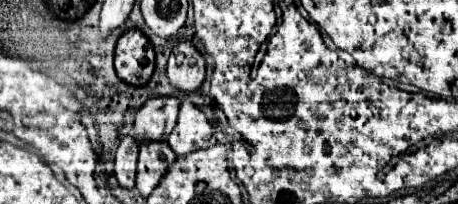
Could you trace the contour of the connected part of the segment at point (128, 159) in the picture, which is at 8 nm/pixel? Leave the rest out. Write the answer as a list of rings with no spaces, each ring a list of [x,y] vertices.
[[[131,136],[123,138],[117,148],[117,154],[115,154],[115,176],[123,188],[135,186],[137,154],[139,154],[139,144],[135,142],[135,138],[131,138]]]

